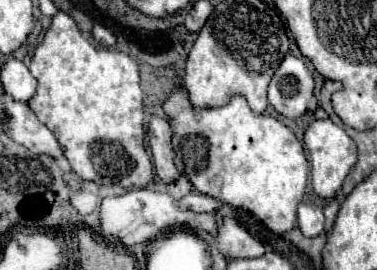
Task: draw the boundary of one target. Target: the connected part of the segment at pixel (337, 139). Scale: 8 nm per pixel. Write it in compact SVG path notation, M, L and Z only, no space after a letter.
M314 120L304 132L304 149L312 166L312 188L320 198L334 198L342 188L344 178L350 168L356 164L356 144L344 132L344 128L336 126L332 120Z

